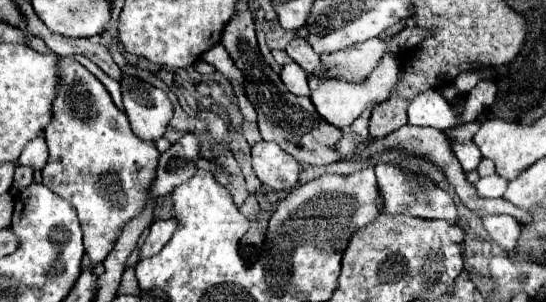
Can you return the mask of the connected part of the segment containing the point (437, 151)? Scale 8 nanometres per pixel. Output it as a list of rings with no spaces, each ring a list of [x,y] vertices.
[[[404,125],[404,127],[400,127],[398,131],[390,133],[386,139],[374,141],[374,143],[368,147],[368,153],[366,153],[364,157],[372,159],[372,157],[374,157],[380,149],[384,149],[384,147],[398,147],[398,149],[404,149],[404,151],[408,151],[408,153],[422,155],[422,157],[430,159],[432,163],[436,163],[438,167],[442,167],[444,173],[446,173],[446,177],[448,177],[448,181],[450,181],[450,185],[456,189],[458,197],[462,199],[462,203],[464,203],[470,211],[474,211],[474,213],[488,213],[488,215],[500,215],[500,213],[506,213],[506,215],[516,217],[518,221],[530,221],[530,217],[526,217],[526,209],[518,209],[518,207],[510,205],[506,199],[482,199],[482,197],[478,197],[478,195],[474,193],[472,185],[470,185],[468,179],[466,179],[466,173],[464,173],[462,167],[460,167],[460,161],[458,161],[456,155],[452,153],[452,149],[450,149],[450,145],[448,145],[448,139],[446,139],[446,135],[444,135],[442,131],[432,129],[432,127],[414,127],[414,125]]]

